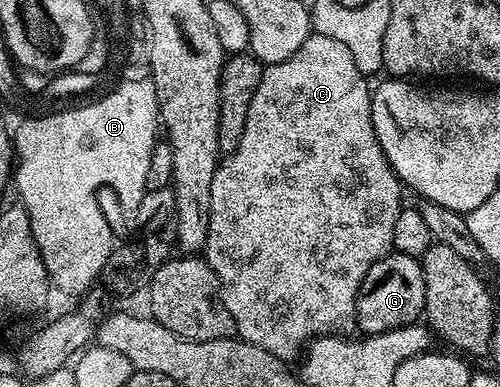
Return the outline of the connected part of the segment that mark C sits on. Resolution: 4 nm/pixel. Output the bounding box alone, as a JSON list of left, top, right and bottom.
[205,33,404,364]

